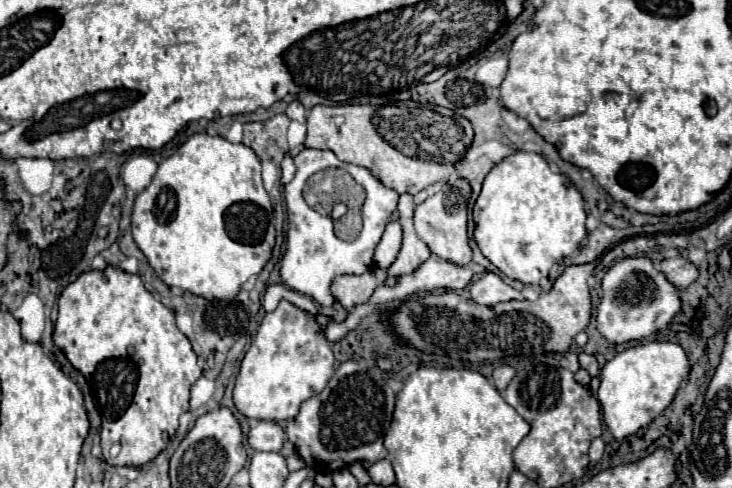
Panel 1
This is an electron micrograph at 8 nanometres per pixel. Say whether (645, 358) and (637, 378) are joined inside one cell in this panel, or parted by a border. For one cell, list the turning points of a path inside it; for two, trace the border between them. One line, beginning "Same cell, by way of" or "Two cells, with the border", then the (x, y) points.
Same cell, by way of (639, 378)

